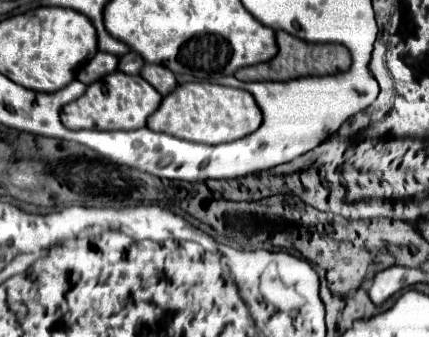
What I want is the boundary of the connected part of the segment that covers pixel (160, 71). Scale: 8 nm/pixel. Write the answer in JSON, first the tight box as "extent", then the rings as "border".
{"extent":[140,63,176,95],"border":[[[146,63],[140,71],[140,77],[146,77],[146,81],[150,81],[150,85],[154,85],[154,89],[158,89],[158,93],[168,95],[174,87],[176,87],[176,77],[170,69],[166,69],[164,65],[154,65],[154,63]]]}

